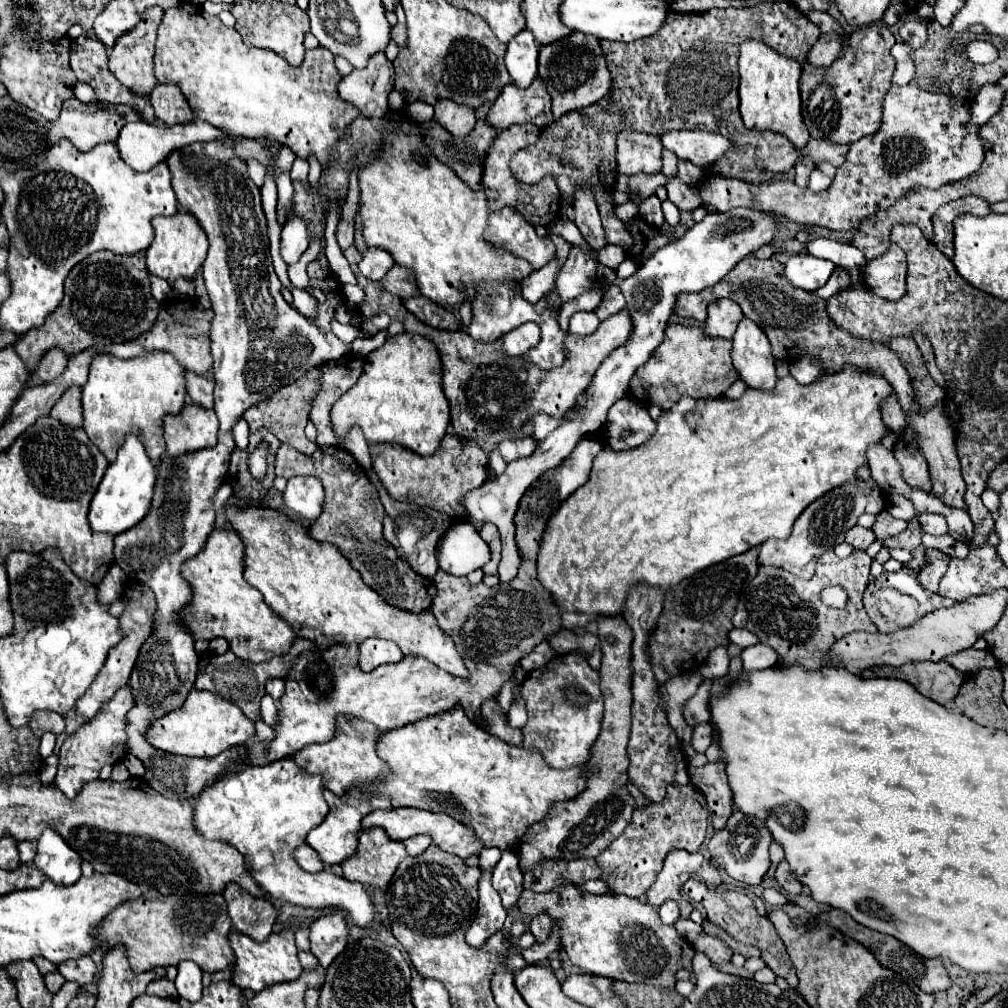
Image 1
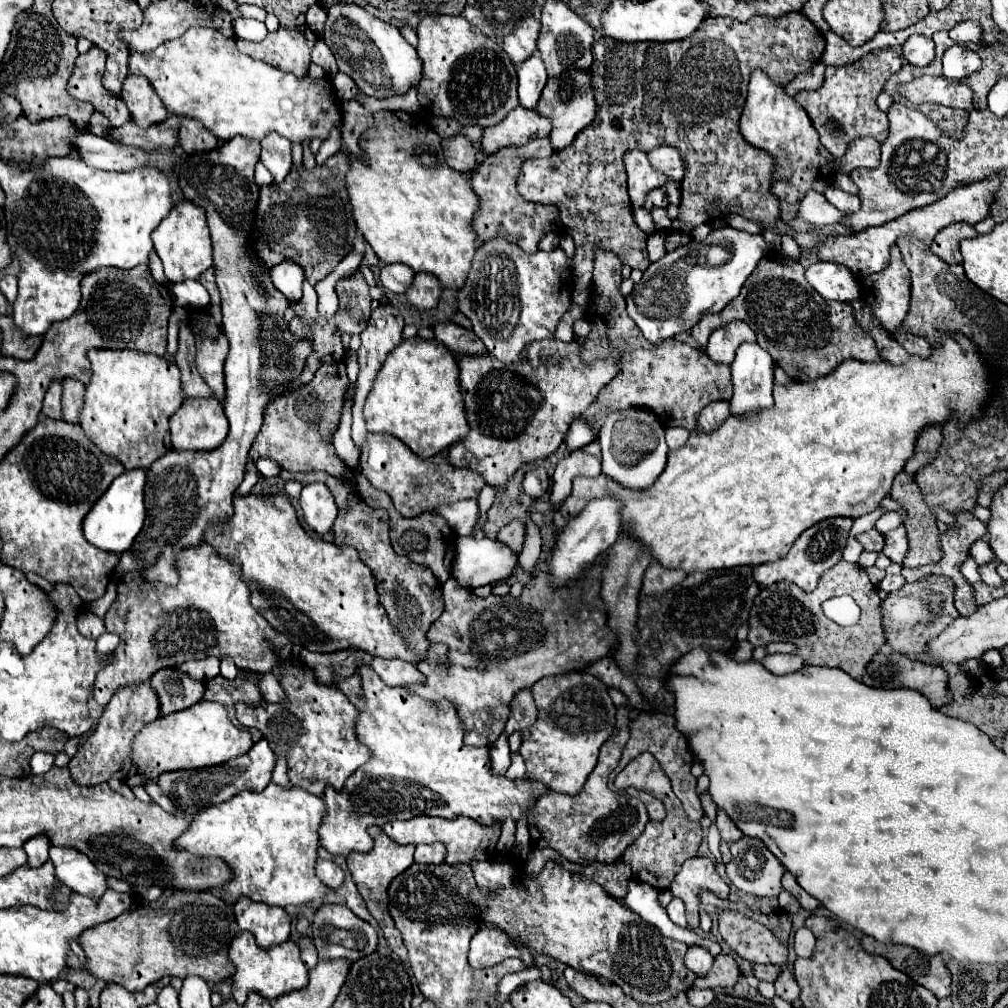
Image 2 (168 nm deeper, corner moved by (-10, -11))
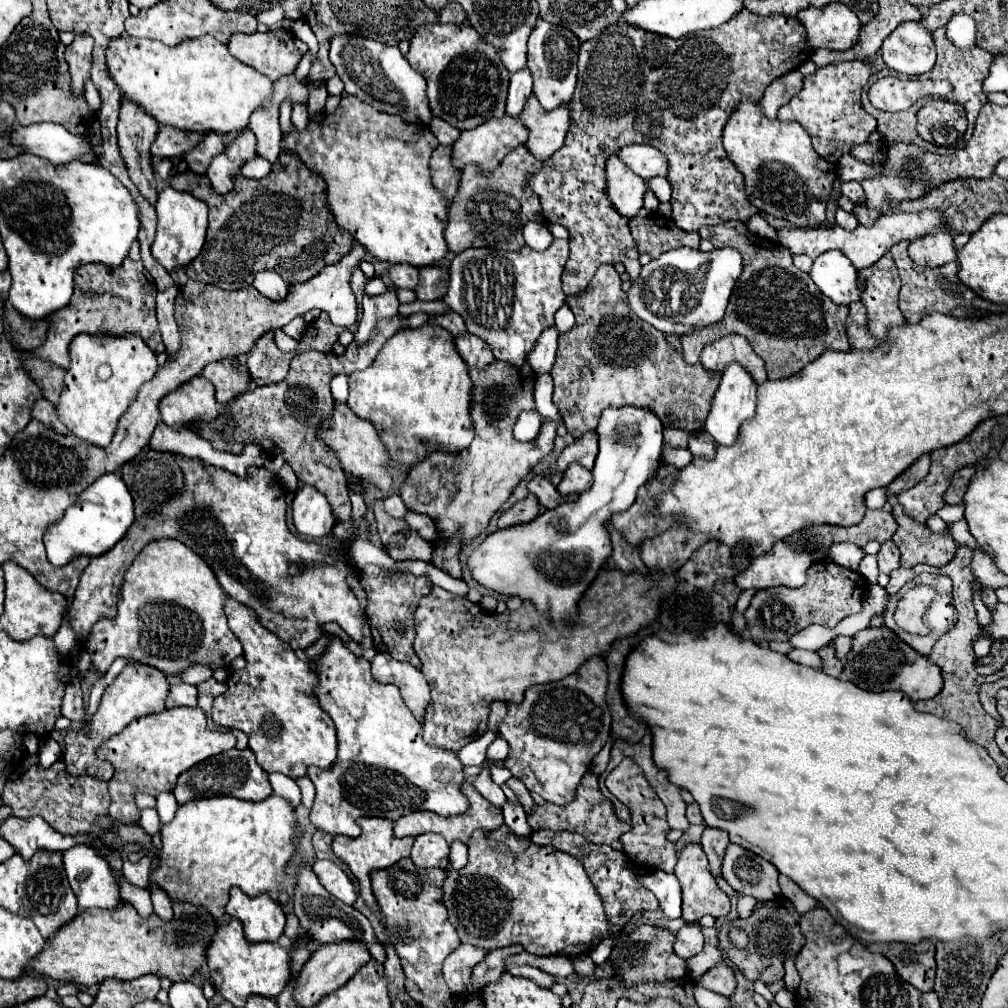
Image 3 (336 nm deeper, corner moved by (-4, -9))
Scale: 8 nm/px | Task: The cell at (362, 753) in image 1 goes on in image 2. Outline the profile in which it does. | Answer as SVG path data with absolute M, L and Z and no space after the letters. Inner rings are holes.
M300 667L288 669L280 685L286 691L284 703L266 703L262 707L238 703L238 721L244 727L260 729L268 739L270 749L276 755L286 757L292 785L302 787L312 795L322 795L326 785L342 791L346 779L372 757L370 749L362 745L356 735L358 709L346 699L344 693L338 693L338 689L328 685L318 685L312 673Z

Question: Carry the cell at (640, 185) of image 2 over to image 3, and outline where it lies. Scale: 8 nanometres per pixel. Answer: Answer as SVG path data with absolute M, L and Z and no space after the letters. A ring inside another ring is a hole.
M616 155L606 161L606 195L624 217L634 217L642 209L642 197L648 185L644 179L634 175Z

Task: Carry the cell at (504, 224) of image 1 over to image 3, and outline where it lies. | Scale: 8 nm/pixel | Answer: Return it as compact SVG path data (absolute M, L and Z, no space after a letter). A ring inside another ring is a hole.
M554 239L542 253L530 249L528 245L524 245L522 251L512 253L496 253L494 249L466 249L456 255L450 265L450 287L444 301L464 319L468 333L484 339L492 347L496 359L520 367L525 363L526 355L532 351L540 333L554 325L554 313L564 305L566 295L562 291L560 275L566 261L568 241L564 239Z

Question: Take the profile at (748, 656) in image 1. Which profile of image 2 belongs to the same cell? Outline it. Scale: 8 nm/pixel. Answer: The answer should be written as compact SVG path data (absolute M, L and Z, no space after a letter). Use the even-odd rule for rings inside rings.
M766 655L762 659L762 665L774 675L786 675L786 673L794 673L802 667L802 657L798 657L798 655Z

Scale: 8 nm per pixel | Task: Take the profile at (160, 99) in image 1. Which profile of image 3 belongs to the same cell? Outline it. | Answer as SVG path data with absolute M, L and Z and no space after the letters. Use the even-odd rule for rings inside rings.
M210 133L206 135L206 139L196 147L192 149L188 155L184 155L184 159L188 161L188 167L198 173L198 175L204 175L204 171L208 169L208 163L222 151L226 149L222 137L218 133Z

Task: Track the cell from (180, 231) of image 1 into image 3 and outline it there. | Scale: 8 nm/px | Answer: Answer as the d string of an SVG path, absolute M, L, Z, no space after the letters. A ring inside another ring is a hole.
M166 187L160 191L156 215L158 215L158 233L152 245L152 255L164 265L166 271L186 267L204 245L208 227L208 205L188 191L176 191L172 187Z

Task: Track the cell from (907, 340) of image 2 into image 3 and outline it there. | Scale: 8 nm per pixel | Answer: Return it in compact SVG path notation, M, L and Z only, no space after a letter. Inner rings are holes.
M884 253L884 257L874 263L874 267L862 269L860 275L866 281L862 303L868 315L868 331L872 331L872 337L884 341L890 327L904 323L904 317L898 309L898 269L892 255Z

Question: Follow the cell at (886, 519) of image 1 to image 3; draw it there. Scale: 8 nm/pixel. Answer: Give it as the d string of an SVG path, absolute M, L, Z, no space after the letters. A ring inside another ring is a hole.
M892 541L882 543L882 549L878 553L878 569L880 573L890 575L894 569L900 567L900 551Z

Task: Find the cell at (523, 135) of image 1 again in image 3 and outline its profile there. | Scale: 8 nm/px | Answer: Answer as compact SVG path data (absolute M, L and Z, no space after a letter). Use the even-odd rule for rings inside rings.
M518 147L506 155L504 163L494 173L482 175L476 165L466 165L460 173L458 193L448 211L448 225L444 229L444 239L452 253L462 253L468 247L490 247L496 251L520 251L526 243L522 237L522 227L528 221L544 223L540 211L540 201L536 193L528 187L528 175L536 173L542 161L536 161L526 147Z

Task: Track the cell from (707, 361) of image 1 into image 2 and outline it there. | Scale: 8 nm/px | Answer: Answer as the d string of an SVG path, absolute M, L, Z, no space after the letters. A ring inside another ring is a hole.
M596 249L596 255L594 255L594 277L592 277L592 283L594 283L594 301L592 303L594 305L590 305L590 309L586 311L586 321L592 325L592 331L590 331L586 341L578 339L578 343L582 345L582 361L584 363L586 361L590 363L590 361L600 359L600 357L606 357L606 355L610 355L616 349L622 351L622 369L598 393L596 401L592 403L592 407L582 417L586 417L586 419L598 417L598 413L604 411L604 409L616 409L618 411L618 409L628 409L628 407L644 407L644 409L650 409L660 419L662 425L676 425L676 427L684 427L688 431L694 431L696 419L698 419L700 411L706 405L710 405L712 401L728 401L732 397L730 365L714 363L702 349L694 349L694 347L690 347L686 343L680 343L680 341L674 341L674 339L666 339L658 347L650 345L642 337L642 331L636 327L636 323L626 313L626 301L620 295L620 283L622 283L620 269L622 269L622 263L616 257L616 253L606 251L606 249Z

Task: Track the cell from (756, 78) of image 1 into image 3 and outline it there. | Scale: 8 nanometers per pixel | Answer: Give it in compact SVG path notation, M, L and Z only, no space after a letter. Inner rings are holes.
M744 101L724 127L724 149L744 175L746 195L758 211L786 219L796 227L820 227L826 221L826 201L836 175L812 147L808 133L798 123L766 119L760 105Z

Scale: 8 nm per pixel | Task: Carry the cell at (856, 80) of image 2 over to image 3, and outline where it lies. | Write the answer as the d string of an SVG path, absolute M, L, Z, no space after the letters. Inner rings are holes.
M864 61L834 63L818 69L816 73L802 79L802 89L798 95L778 111L780 121L798 121L804 131L812 137L814 151L836 163L842 155L850 153L852 145L866 143L868 135L876 129L876 119L862 109L860 93L872 75L872 65Z

